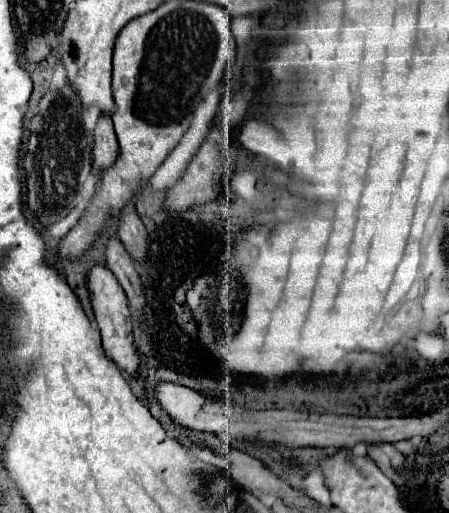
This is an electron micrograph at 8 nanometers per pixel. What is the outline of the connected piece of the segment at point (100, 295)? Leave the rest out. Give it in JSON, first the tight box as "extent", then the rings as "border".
{"extent":[86,265,138,373],"border":[[[94,265],[90,267],[88,275],[86,275],[86,287],[90,293],[90,301],[92,301],[92,309],[94,309],[94,317],[96,323],[100,327],[102,333],[102,345],[106,355],[126,373],[136,373],[138,371],[138,355],[136,349],[132,345],[132,323],[130,323],[130,311],[128,311],[128,301],[126,295],[120,287],[120,283],[116,281],[116,277],[112,275],[112,271],[108,271],[104,265]]]}

